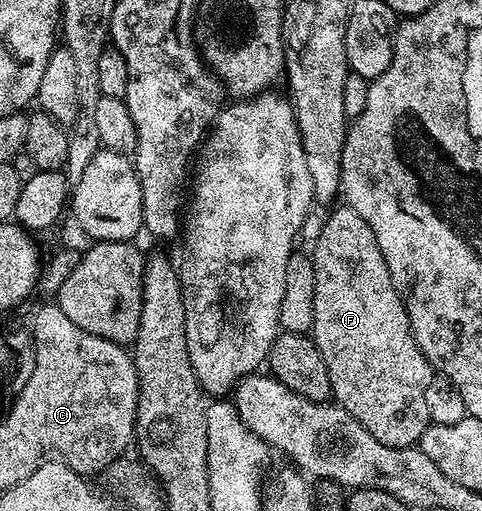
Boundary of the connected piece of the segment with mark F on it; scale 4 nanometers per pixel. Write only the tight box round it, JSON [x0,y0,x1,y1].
[312,203,432,449]

